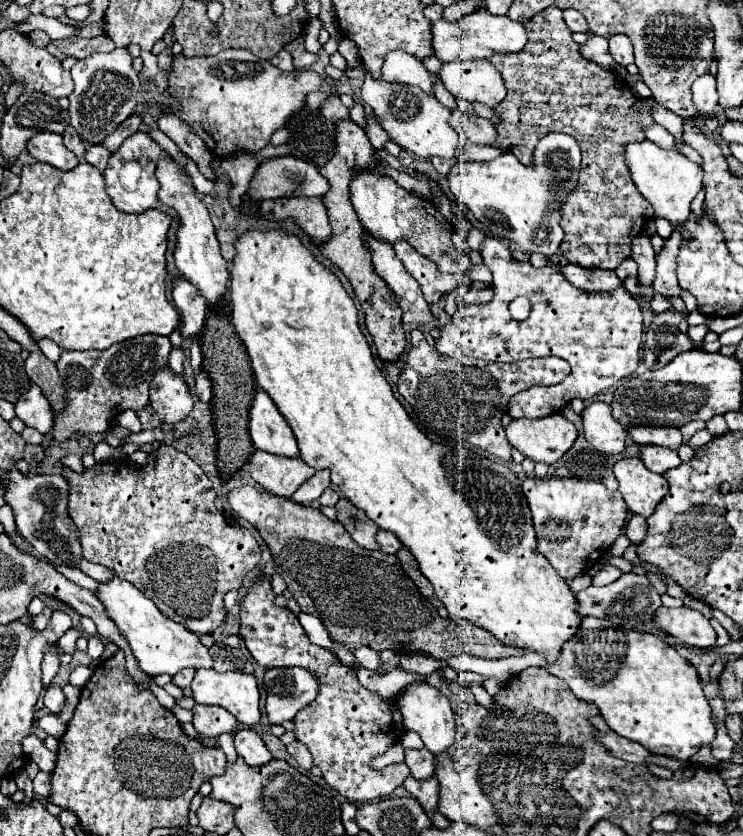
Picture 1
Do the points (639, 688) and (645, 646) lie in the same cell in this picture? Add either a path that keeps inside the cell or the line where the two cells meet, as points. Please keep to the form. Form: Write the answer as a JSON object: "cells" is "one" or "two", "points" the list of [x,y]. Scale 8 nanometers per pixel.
{"cells":"one","points":[[634,684]]}

